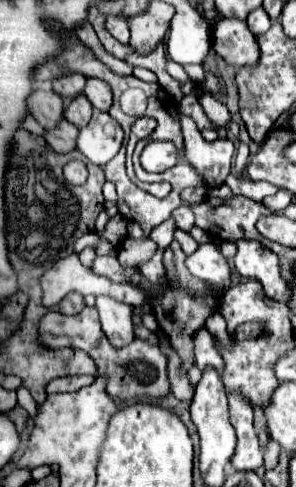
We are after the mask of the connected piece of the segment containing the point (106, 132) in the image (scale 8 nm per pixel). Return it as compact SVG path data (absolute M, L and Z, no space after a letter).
M94 109L90 123L78 131L76 147L94 165L106 165L120 151L122 137L122 127L108 113Z

